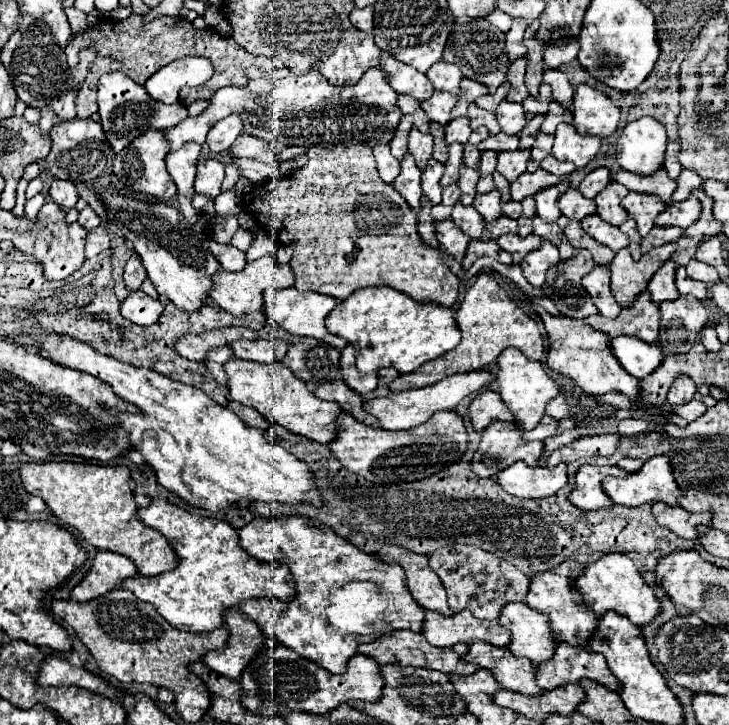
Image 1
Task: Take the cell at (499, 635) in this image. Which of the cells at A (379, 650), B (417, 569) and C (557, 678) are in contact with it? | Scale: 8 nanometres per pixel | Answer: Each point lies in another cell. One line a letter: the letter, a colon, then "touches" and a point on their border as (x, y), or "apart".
A: touches (442, 647)
B: touches (439, 612)
C: apart

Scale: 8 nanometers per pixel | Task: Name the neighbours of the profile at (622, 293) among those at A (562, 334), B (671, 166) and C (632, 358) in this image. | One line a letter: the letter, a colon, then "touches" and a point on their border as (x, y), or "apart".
A: apart
B: apart
C: apart

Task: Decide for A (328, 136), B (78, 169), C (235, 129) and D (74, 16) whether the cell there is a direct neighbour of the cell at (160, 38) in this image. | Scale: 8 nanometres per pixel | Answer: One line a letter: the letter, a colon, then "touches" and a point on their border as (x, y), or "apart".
A: touches (228, 86)
B: touches (83, 118)
C: apart
D: touches (80, 31)

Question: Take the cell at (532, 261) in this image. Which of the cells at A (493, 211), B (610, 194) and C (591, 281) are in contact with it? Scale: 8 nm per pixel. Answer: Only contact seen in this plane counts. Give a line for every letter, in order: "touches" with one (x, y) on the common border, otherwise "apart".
A: apart
B: apart
C: apart

